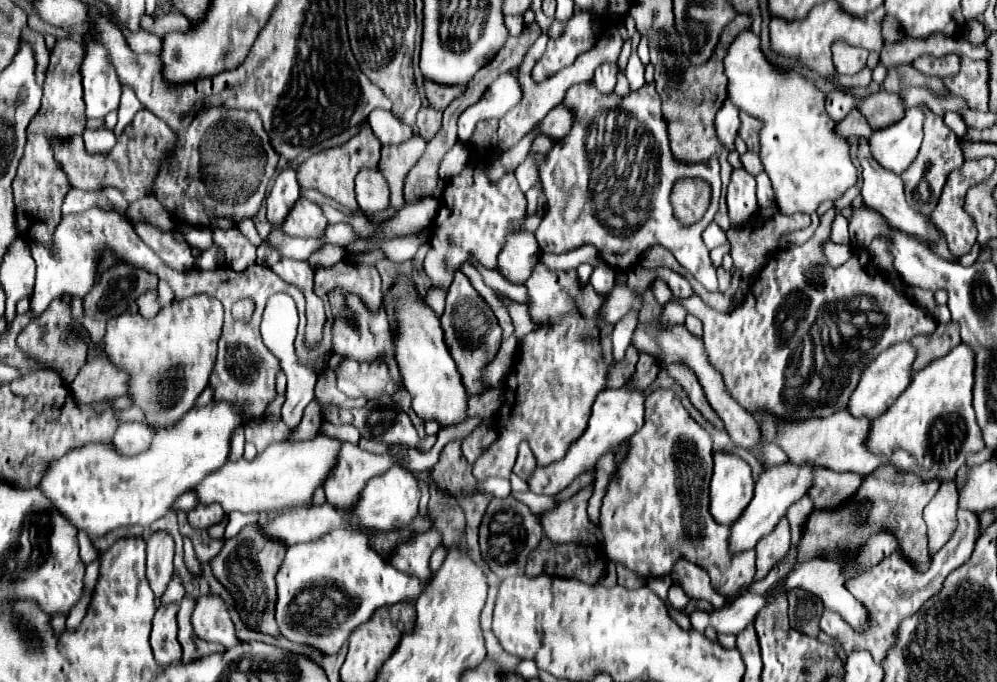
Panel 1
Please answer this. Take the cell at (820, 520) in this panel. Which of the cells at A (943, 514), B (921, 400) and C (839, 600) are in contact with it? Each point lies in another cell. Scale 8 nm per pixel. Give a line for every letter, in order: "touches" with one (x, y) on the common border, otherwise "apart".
A: touches (925, 522)
B: touches (913, 472)
C: touches (827, 560)

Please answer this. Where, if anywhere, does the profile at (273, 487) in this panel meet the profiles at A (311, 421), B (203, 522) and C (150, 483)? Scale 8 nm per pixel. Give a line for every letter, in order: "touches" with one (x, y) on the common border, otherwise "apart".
A: touches (304, 439)
B: touches (216, 503)
C: touches (210, 473)

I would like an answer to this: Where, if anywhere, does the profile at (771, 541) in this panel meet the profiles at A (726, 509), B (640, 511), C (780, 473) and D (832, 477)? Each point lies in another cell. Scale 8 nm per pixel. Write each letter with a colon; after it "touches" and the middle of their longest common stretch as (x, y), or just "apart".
A: apart
B: touches (755, 564)
C: touches (768, 533)
D: apart

